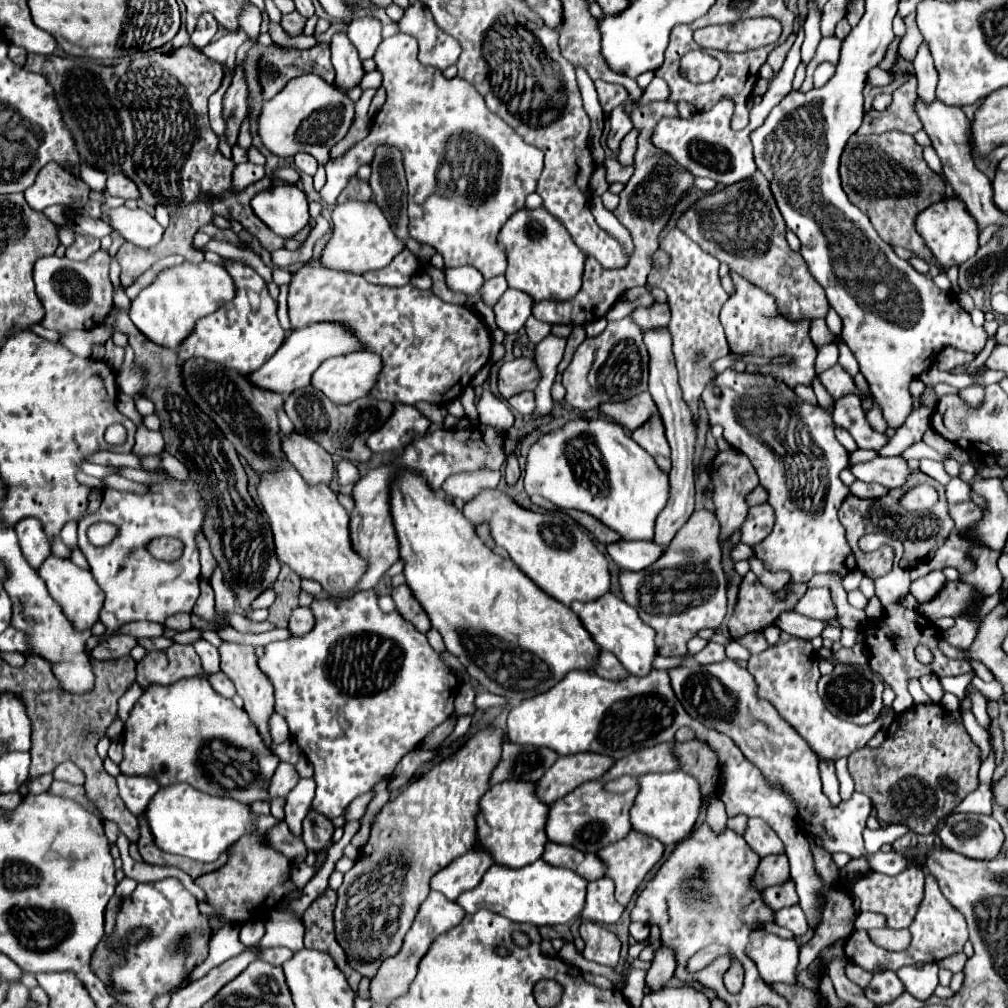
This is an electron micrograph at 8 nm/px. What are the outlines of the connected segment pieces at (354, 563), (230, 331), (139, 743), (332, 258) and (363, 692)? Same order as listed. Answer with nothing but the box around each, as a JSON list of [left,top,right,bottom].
[[257,456,365,594],[179,260,285,374],[119,678,285,820],[321,200,405,274],[259,590,461,820]]

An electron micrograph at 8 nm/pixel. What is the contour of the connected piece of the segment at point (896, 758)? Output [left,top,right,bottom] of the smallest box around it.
[849,706,979,834]

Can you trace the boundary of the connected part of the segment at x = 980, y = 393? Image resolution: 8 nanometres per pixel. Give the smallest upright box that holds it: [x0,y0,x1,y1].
[959,384,984,408]

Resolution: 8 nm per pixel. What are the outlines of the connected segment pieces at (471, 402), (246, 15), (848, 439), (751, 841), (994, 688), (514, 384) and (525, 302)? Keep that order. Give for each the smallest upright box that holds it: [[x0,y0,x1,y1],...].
[[461,386,477,418],[239,4,261,42],[835,428,857,452],[743,820,785,858],[971,676,1003,700],[499,358,541,398],[495,290,535,334]]

